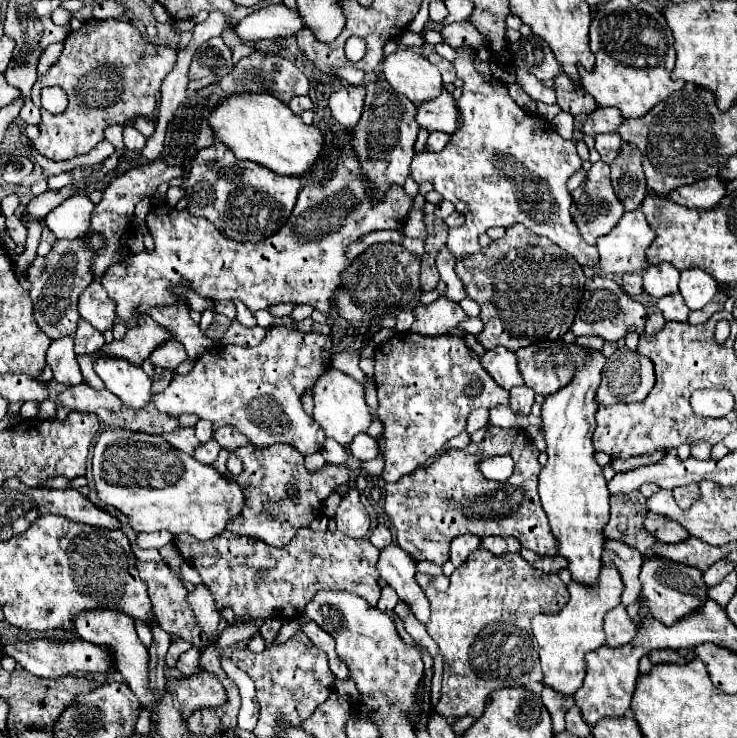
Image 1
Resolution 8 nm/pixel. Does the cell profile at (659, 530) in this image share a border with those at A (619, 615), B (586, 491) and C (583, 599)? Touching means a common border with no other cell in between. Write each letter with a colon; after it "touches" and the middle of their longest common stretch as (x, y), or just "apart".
A: apart
B: apart
C: apart

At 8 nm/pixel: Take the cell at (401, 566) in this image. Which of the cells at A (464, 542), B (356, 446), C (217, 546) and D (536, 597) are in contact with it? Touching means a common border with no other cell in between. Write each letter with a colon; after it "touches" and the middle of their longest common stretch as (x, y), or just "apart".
A: apart
B: apart
C: touches (376, 563)
D: touches (429, 606)

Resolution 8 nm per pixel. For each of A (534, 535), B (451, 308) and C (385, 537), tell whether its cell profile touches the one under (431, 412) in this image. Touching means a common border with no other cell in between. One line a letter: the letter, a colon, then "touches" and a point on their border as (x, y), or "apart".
A: touches (416, 467)
B: touches (428, 336)
C: apart

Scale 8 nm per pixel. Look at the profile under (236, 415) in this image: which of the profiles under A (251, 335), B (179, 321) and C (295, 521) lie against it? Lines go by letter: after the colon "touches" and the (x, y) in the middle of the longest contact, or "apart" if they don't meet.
A: touches (248, 346)
B: touches (204, 351)
C: touches (278, 443)

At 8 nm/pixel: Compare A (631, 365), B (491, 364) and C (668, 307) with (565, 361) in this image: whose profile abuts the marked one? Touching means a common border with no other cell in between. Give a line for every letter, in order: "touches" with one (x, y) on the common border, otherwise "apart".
A: apart
B: touches (519, 368)
C: apart

